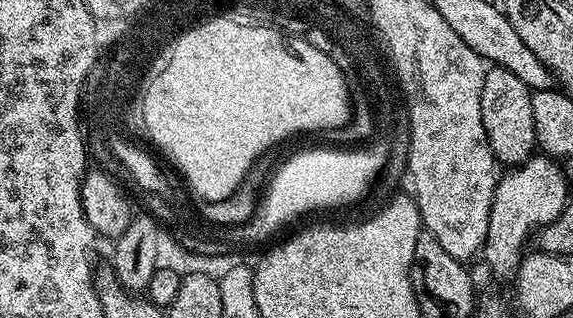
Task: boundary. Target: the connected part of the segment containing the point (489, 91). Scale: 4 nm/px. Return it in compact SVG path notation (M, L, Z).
M490 67L483 82L483 130L487 134L487 142L493 151L493 157L501 166L516 166L534 155L537 148L535 138L535 118L531 115L531 98L533 92L511 70Z

